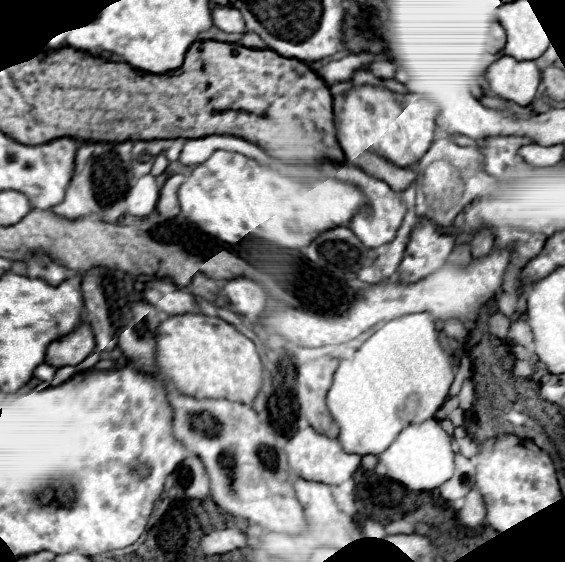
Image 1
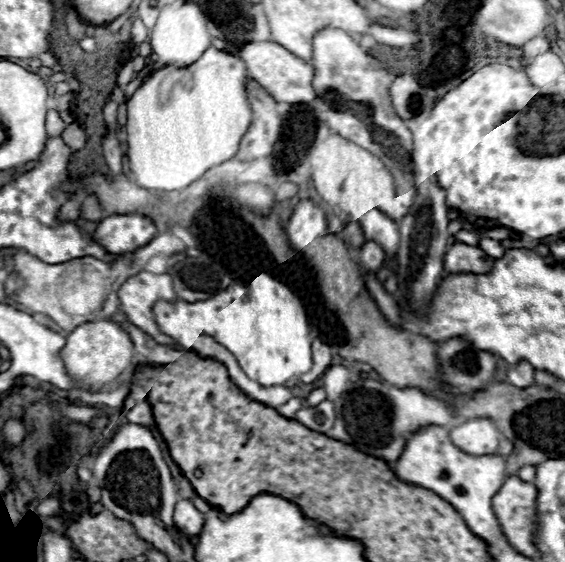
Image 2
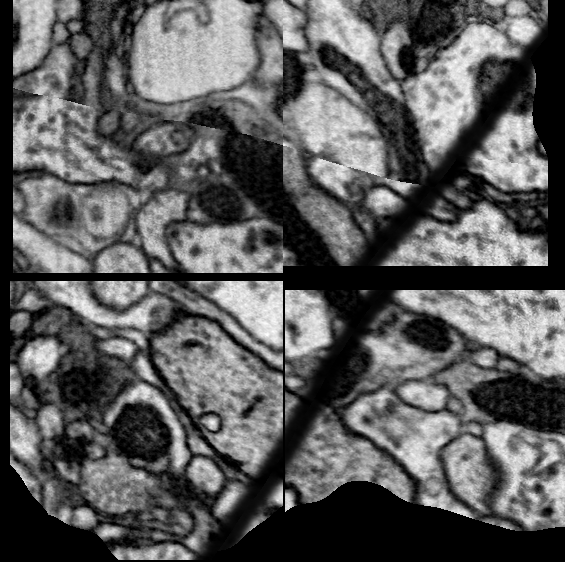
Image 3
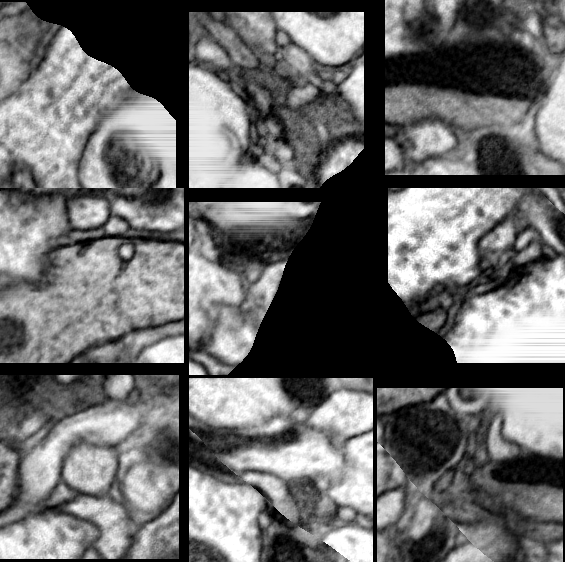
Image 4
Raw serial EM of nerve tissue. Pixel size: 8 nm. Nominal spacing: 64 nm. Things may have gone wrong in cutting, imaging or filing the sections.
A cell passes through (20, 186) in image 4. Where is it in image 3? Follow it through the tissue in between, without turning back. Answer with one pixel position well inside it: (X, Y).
(108, 124)

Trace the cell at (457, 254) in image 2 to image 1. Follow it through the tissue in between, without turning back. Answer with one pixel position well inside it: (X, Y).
(72, 348)

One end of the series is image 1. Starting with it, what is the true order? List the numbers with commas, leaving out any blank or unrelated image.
1, 2, 3, 4

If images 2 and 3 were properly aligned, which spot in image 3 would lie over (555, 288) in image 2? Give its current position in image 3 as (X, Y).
(518, 251)

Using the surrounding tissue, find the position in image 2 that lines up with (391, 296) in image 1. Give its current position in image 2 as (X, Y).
(163, 218)

